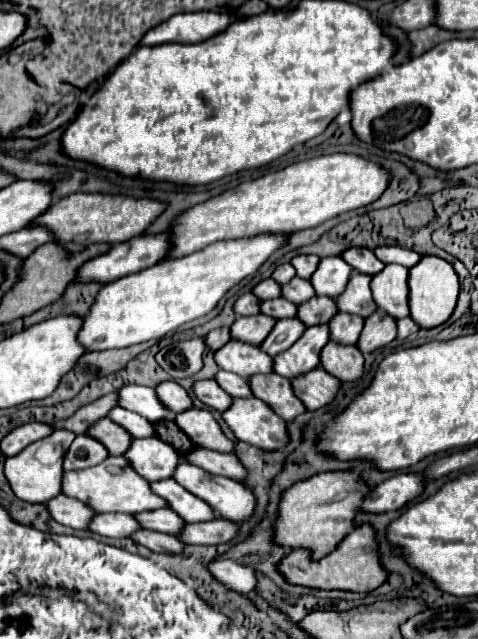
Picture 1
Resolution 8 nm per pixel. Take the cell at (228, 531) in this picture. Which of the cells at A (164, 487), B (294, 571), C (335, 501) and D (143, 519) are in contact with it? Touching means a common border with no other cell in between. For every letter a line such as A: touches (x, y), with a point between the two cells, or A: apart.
A: touches (200, 521)
B: apart
C: apart
D: touches (181, 529)

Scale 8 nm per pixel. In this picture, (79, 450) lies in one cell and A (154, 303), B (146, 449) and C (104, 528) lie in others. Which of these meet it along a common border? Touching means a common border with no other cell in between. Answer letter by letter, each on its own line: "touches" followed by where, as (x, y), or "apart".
A: apart
B: apart
C: apart

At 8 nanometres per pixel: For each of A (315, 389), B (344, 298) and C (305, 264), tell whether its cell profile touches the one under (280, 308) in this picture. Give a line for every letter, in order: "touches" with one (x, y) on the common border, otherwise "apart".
A: apart
B: apart
C: apart

